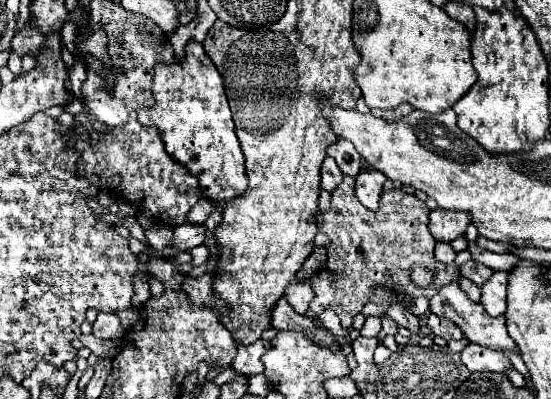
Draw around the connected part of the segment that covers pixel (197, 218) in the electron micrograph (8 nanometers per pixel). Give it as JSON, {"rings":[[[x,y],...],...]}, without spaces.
{"rings":[[[201,198],[201,200],[191,208],[191,212],[189,212],[189,222],[193,222],[193,224],[203,224],[203,222],[207,220],[207,216],[209,216],[215,208],[217,208],[217,204]]]}

